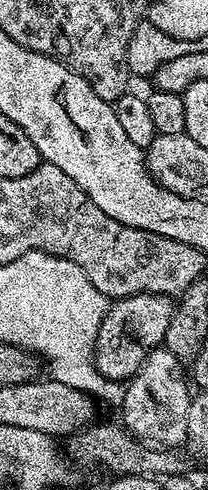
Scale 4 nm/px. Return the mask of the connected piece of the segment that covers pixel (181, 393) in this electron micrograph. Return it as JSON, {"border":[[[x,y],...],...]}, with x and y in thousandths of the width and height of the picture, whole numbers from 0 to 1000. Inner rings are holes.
{"border":[[[760,708],[716,718],[678,753],[620,771],[572,820],[577,857],[644,892],[673,892],[702,904],[769,904],[793,912],[832,912],[870,904],[851,900],[894,898],[918,786],[894,771],[894,780],[870,771],[870,753],[875,739],[851,737],[813,712]]]}

